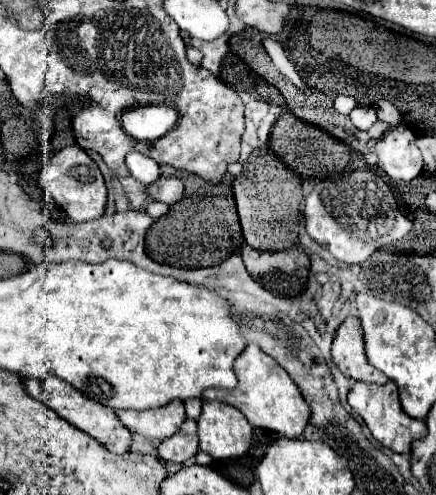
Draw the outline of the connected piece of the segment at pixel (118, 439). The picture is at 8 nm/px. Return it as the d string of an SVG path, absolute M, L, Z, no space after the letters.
M47 376L45 380L33 380L31 378L31 380L23 380L23 384L25 384L27 392L35 400L39 400L45 406L53 408L61 418L65 418L69 424L77 426L79 430L83 430L85 434L89 434L91 438L95 438L101 446L105 446L113 454L125 454L125 452L131 450L133 434L131 434L131 430L127 430L121 424L121 420L117 418L115 410L111 410L111 408L107 408L107 406L103 406L99 402L93 402L91 398L79 394L79 390L75 390L71 384L67 384L67 382L63 382L63 380L55 378L55 376Z

